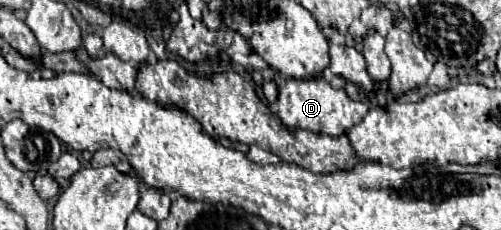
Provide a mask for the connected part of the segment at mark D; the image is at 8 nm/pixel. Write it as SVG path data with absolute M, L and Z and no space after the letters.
M288 78L286 82L280 84L280 94L276 104L278 104L278 116L286 128L310 130L316 134L328 134L332 138L346 134L348 128L358 124L368 112L368 106L364 102L350 100L344 90L334 90L330 82L324 78L312 78L312 80Z

